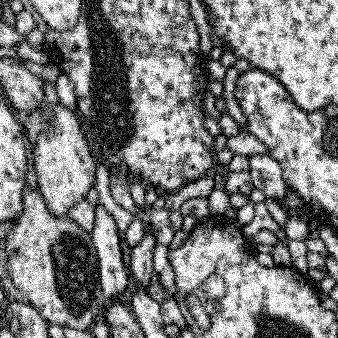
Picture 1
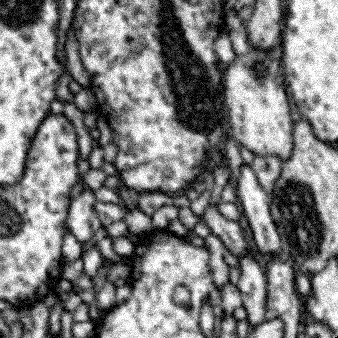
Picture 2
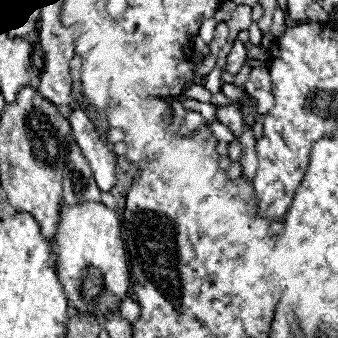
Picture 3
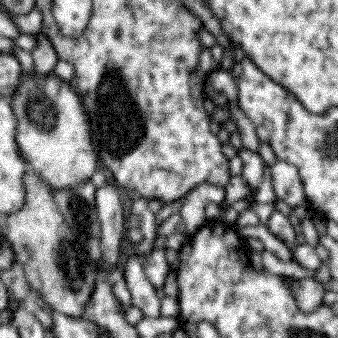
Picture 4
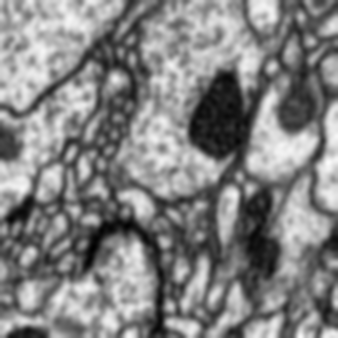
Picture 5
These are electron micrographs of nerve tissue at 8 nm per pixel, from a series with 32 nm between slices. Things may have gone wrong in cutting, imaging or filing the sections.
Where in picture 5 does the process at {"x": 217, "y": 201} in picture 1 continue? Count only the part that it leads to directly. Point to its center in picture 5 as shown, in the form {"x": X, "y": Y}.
{"x": 96, "y": 190}

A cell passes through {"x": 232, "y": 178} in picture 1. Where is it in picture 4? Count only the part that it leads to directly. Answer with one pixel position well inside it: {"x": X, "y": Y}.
{"x": 252, "y": 173}

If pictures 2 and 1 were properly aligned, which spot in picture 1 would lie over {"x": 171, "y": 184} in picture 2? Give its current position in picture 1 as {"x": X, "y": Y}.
{"x": 173, "y": 183}

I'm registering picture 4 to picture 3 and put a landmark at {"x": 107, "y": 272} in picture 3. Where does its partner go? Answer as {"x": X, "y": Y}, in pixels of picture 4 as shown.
{"x": 62, "y": 119}

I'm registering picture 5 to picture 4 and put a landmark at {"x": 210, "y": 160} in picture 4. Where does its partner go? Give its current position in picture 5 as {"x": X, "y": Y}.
{"x": 127, "y": 160}

